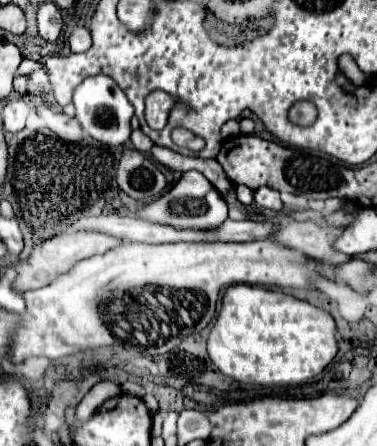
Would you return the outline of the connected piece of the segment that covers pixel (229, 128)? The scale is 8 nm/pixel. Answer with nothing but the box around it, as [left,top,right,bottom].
[221,119,240,140]

